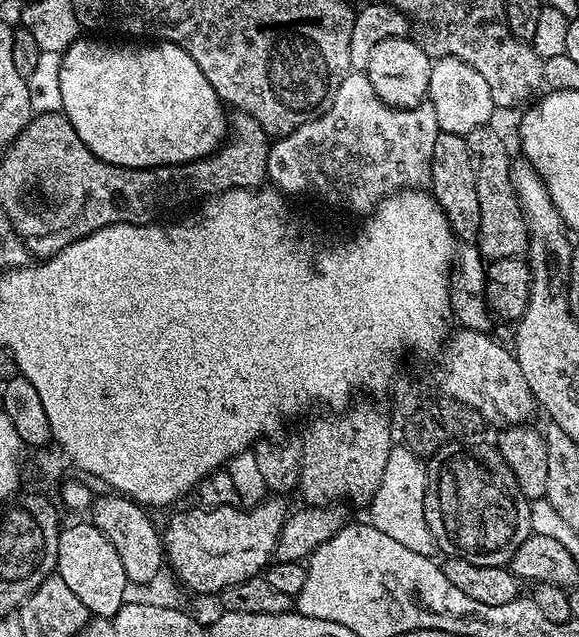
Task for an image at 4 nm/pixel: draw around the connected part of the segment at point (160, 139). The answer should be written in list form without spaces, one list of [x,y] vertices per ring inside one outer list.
[[[89,36],[78,37],[77,41],[68,46],[61,55],[59,68],[59,89],[62,93],[62,111],[75,128],[79,140],[87,144],[89,151],[103,162],[110,162],[116,166],[127,168],[147,168],[148,166],[182,166],[185,162],[194,162],[205,158],[209,154],[217,153],[217,147],[222,145],[227,138],[227,114],[222,98],[218,96],[215,88],[203,74],[203,68],[195,64],[188,52],[179,48],[174,42],[158,41],[153,46],[132,46],[132,41],[125,40],[122,46],[113,42],[92,42]]]

